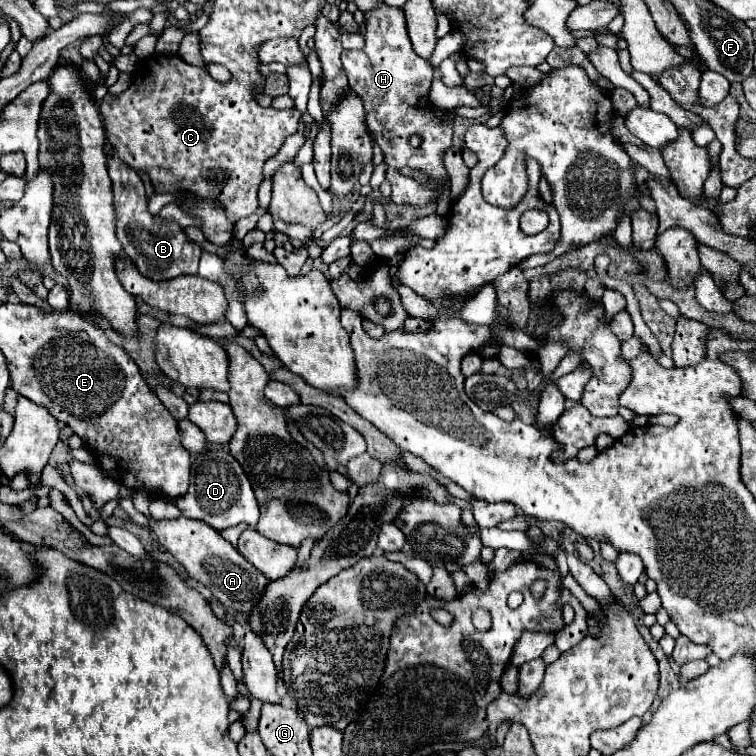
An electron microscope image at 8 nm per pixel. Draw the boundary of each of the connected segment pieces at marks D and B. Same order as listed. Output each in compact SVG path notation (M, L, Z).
M214 447L208 449L208 453L204 455L194 455L190 487L186 491L186 497L178 497L176 505L182 511L182 515L190 519L200 519L218 531L238 523L256 527L260 515L250 479L246 477L238 461L228 453L228 447Z
M114 155L108 159L108 173L112 179L112 191L114 191L116 235L124 247L126 257L130 257L136 263L142 275L154 281L166 281L178 275L196 275L202 247L190 241L184 229L176 223L162 223L160 227L154 225L154 217L146 207L144 183L134 169L122 163L120 157Z

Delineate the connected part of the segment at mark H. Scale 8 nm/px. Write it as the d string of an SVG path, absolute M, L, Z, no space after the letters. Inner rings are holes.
M380 3L376 9L364 13L364 21L366 47L360 51L344 51L342 65L350 87L364 101L366 123L384 153L384 163L388 165L386 179L392 185L392 201L424 207L428 201L436 199L436 191L404 175L404 169L412 167L426 173L436 183L448 183L442 155L452 145L452 119L448 119L446 123L438 123L432 117L434 109L428 103L432 67L428 61L422 61L422 57L418 57L412 49L406 33L404 11L400 7ZM412 133L418 133L422 137L422 145L418 149L408 143L408 137Z

